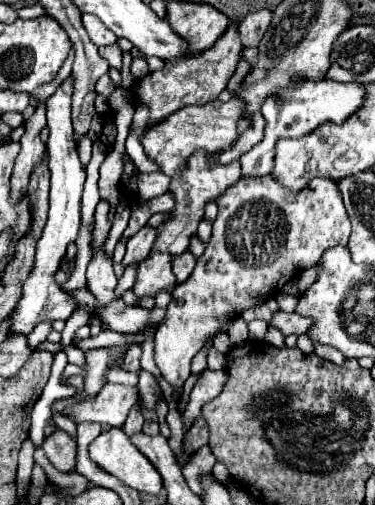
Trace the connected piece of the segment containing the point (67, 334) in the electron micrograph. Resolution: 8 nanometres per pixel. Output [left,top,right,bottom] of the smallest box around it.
[59,305,91,347]

